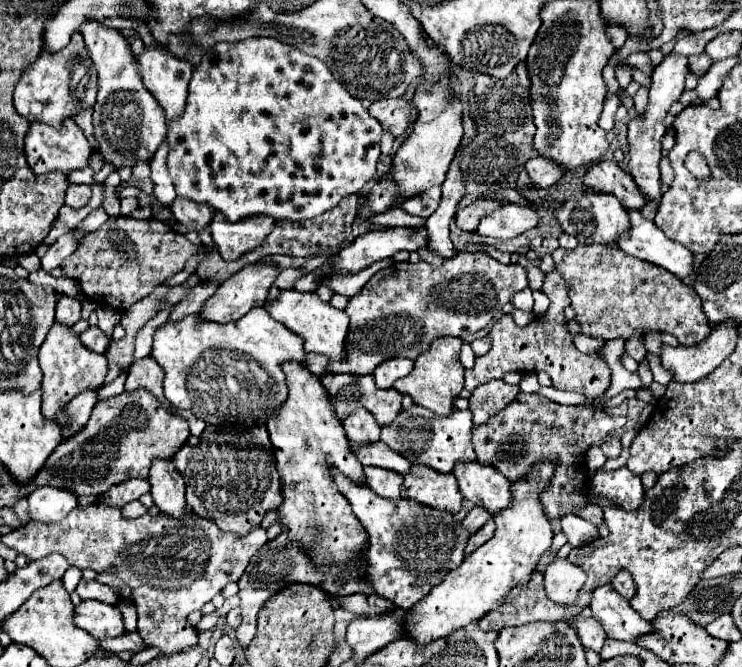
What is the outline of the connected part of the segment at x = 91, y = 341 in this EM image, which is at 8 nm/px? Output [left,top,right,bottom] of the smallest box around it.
[80,326,110,354]

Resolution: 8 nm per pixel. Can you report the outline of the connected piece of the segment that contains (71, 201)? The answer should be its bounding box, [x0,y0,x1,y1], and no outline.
[66,184,90,208]

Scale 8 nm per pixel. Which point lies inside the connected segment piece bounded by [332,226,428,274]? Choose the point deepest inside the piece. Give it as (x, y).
(377, 244)

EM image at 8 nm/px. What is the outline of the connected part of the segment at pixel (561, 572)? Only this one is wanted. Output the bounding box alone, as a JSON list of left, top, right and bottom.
[544,558,586,604]

